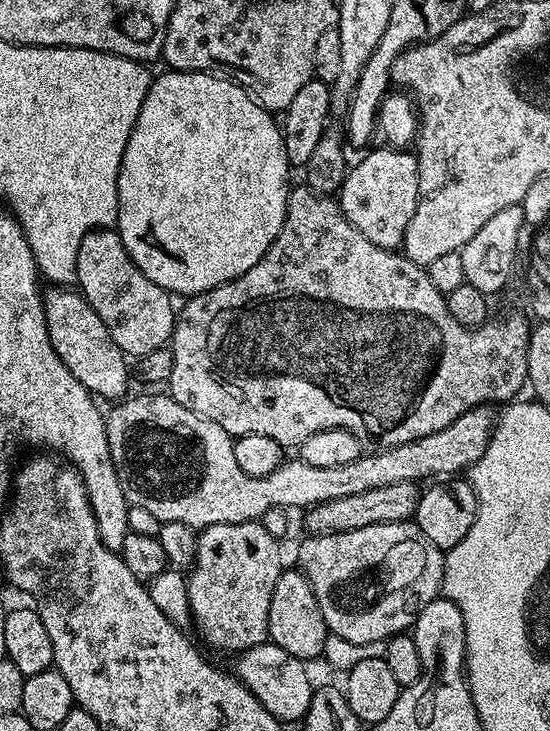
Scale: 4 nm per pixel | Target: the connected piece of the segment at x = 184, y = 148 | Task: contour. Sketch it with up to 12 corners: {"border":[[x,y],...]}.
{"border":[[164,70],[118,170],[130,258],[180,298],[282,230],[284,133]]}

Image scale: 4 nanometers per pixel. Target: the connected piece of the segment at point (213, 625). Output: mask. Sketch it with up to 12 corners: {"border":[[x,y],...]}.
{"border":[[260,522],[195,537],[190,616],[212,648],[268,640],[281,541]]}

